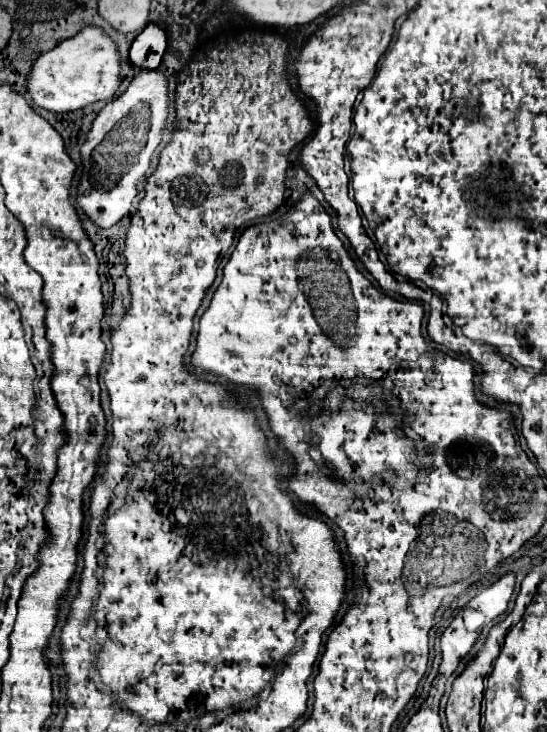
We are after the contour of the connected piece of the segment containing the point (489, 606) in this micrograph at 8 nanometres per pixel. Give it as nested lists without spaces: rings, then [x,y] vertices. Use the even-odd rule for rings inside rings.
[[[507,572],[495,584],[491,584],[481,594],[477,594],[467,606],[475,608],[475,610],[481,610],[485,614],[487,622],[491,622],[507,610],[509,598],[513,594],[513,586],[515,586],[515,574]]]

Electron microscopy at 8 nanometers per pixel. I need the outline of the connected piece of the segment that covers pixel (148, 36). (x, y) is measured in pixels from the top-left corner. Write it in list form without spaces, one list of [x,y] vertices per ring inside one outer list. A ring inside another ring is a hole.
[[[149,24],[131,44],[129,62],[137,70],[155,70],[167,50],[167,30],[161,24]]]

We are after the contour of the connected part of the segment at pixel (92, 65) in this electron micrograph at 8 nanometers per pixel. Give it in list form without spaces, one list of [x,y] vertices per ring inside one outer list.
[[[87,26],[79,34],[75,34],[73,38],[67,38],[61,44],[57,44],[53,50],[43,52],[33,62],[31,72],[27,74],[25,90],[31,94],[31,100],[43,110],[49,110],[49,112],[75,112],[79,108],[85,108],[87,104],[97,102],[97,100],[113,100],[119,84],[121,84],[121,76],[119,76],[117,46],[99,28]]]

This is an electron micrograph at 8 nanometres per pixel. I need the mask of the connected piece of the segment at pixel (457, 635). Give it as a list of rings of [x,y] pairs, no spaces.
[[[455,616],[455,620],[447,626],[447,630],[441,636],[441,652],[443,652],[443,660],[441,660],[441,676],[437,676],[433,688],[437,688],[439,696],[443,692],[443,684],[447,674],[453,674],[453,670],[457,668],[459,660],[473,648],[475,640],[477,640],[479,632],[469,632],[463,626],[463,618]]]

